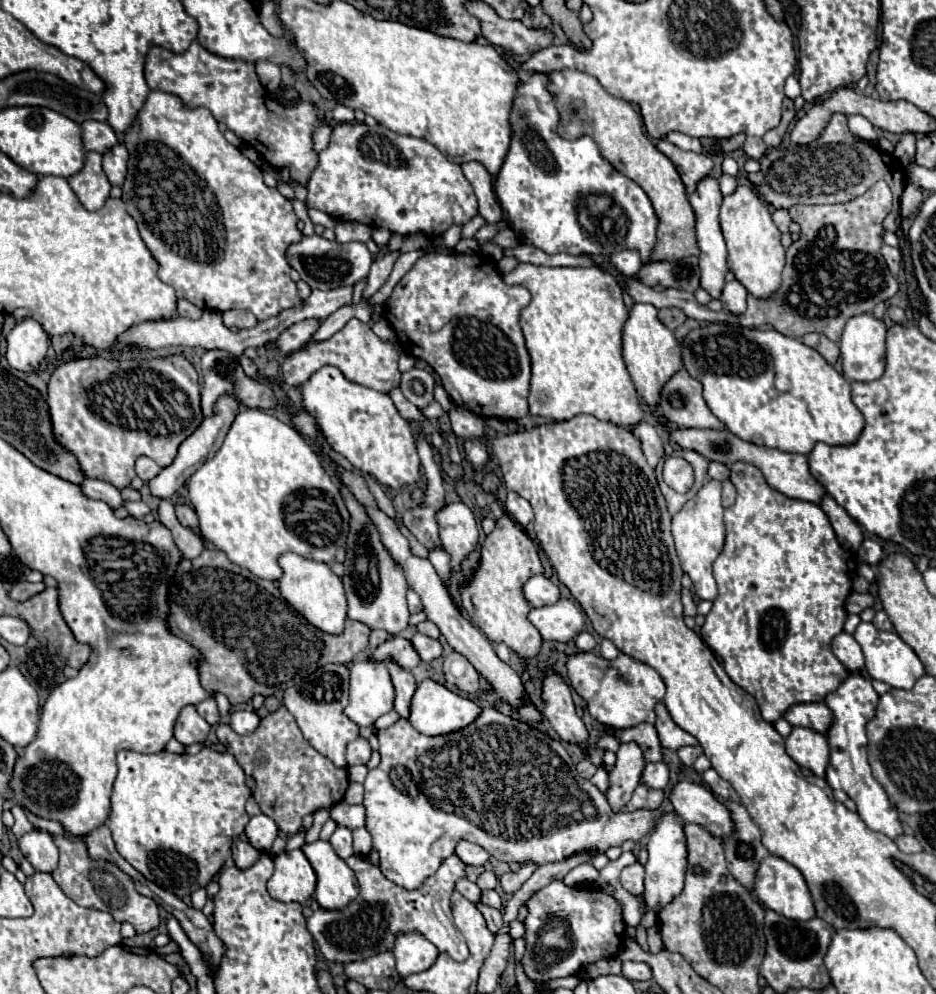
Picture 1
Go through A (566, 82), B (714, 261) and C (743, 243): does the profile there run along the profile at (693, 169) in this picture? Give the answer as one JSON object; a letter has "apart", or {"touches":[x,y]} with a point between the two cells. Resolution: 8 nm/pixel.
{"A":{"touches":[674,166]},"B":{"touches":[698,184]},"C":"apart"}

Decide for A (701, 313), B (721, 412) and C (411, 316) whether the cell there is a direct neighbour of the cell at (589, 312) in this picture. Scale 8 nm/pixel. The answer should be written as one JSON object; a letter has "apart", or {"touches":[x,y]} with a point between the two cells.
{"A":{"touches":[578,266]},"B":"apart","C":{"touches":[523,336]}}

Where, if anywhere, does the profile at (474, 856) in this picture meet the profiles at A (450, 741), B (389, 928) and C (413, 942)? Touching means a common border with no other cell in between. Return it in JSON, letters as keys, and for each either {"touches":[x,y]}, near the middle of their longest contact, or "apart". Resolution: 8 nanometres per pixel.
{"A":{"touches":[473,843]},"B":{"touches":[460,859]},"C":"apart"}

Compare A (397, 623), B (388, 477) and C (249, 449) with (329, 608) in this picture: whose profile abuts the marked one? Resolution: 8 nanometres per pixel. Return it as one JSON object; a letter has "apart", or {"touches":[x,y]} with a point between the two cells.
{"A":{"touches":[345,597]},"B":"apart","C":{"touches":[299,555]}}

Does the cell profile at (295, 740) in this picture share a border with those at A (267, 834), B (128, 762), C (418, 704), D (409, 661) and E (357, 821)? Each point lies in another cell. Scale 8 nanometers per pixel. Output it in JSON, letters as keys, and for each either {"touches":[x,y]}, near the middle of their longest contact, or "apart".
{"A":{"touches":[273,821]},"B":{"touches":[236,761]},"C":"apart","D":"apart","E":{"touches":[336,803]}}

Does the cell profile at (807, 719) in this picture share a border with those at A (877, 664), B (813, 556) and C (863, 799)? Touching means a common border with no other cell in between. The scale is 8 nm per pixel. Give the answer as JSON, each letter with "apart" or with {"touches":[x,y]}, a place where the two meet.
{"A":"apart","B":{"touches":[802,704]},"C":{"touches":[832,714]}}

